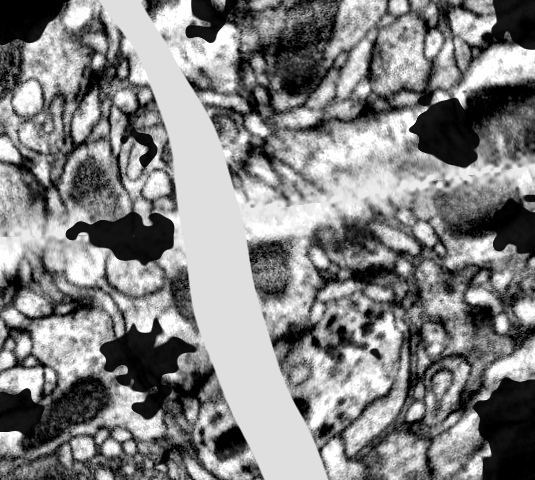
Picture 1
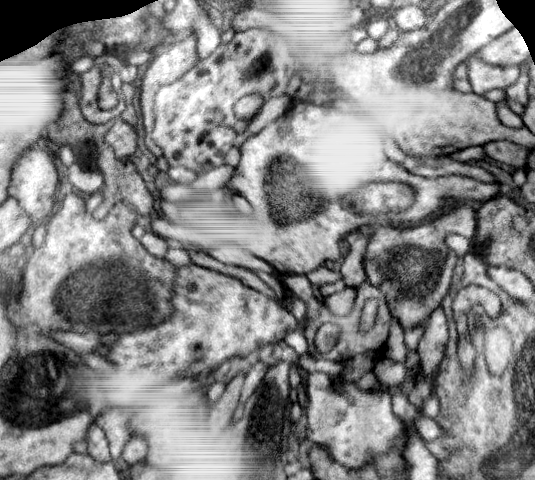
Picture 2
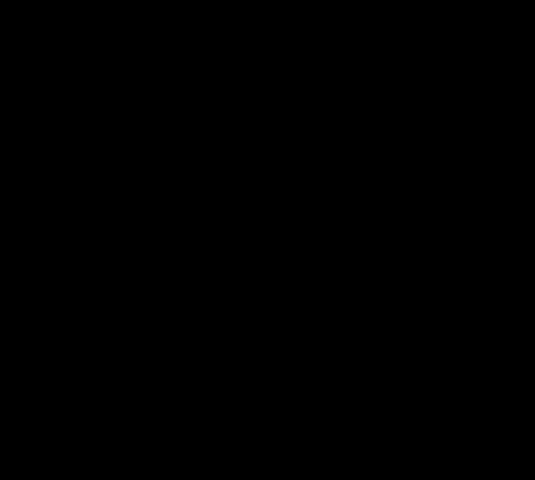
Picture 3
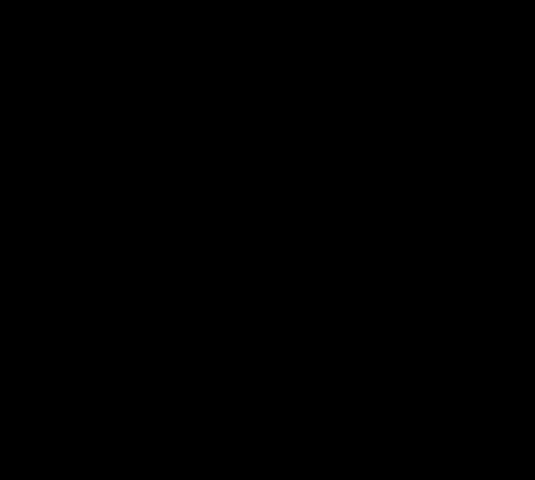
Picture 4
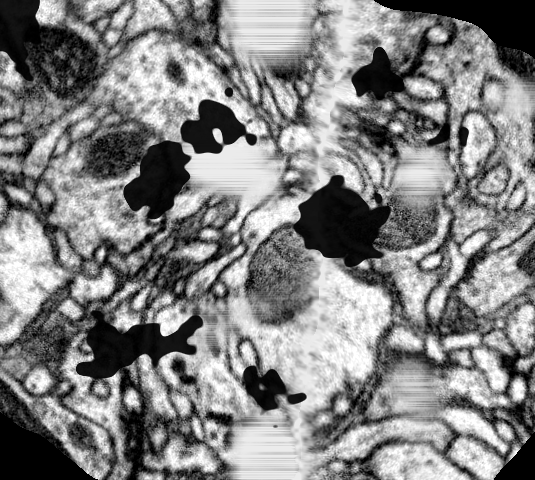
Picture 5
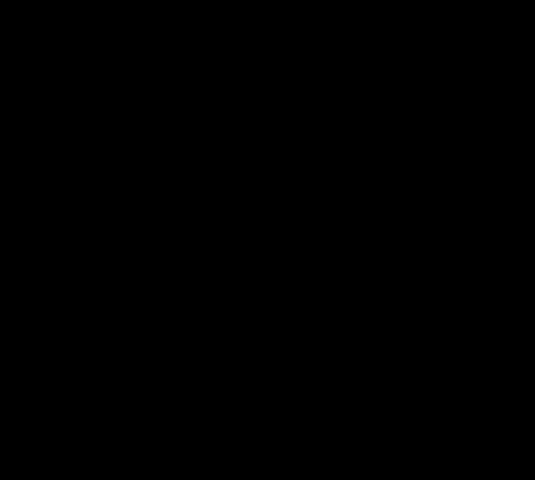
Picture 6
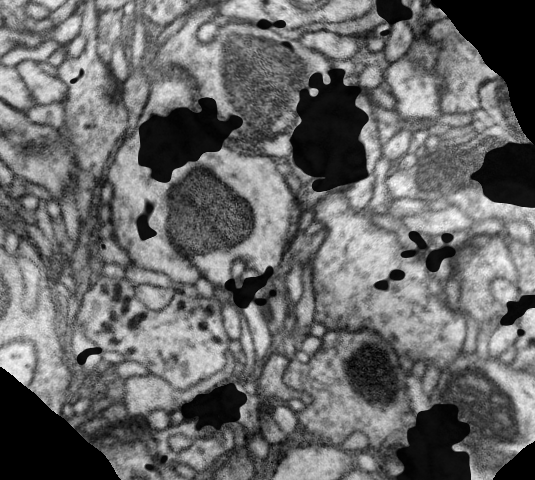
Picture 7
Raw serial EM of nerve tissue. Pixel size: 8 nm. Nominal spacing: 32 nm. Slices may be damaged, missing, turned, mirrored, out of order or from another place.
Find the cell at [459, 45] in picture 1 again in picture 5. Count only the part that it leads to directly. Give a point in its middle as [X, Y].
[120, 17]

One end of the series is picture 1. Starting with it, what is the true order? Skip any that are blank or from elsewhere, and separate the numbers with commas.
1, 2, 7, 5

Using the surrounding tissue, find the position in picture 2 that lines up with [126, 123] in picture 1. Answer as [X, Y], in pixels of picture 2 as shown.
[387, 346]

